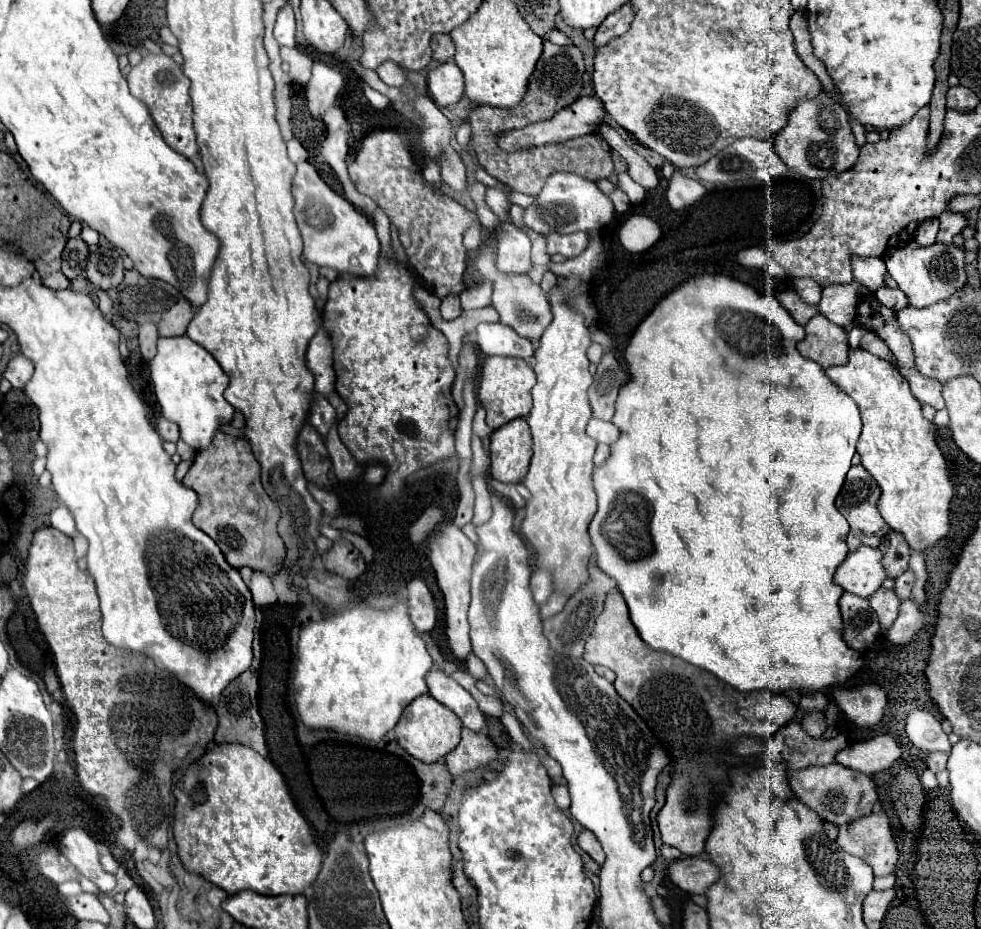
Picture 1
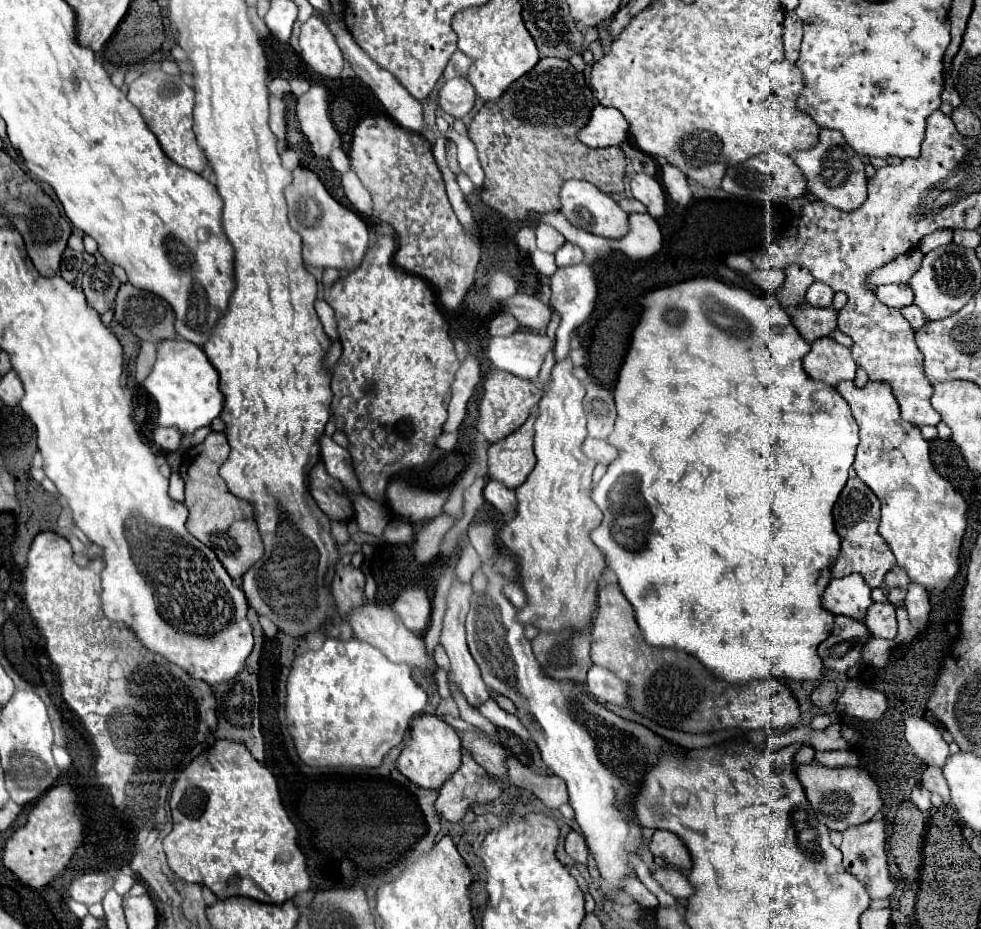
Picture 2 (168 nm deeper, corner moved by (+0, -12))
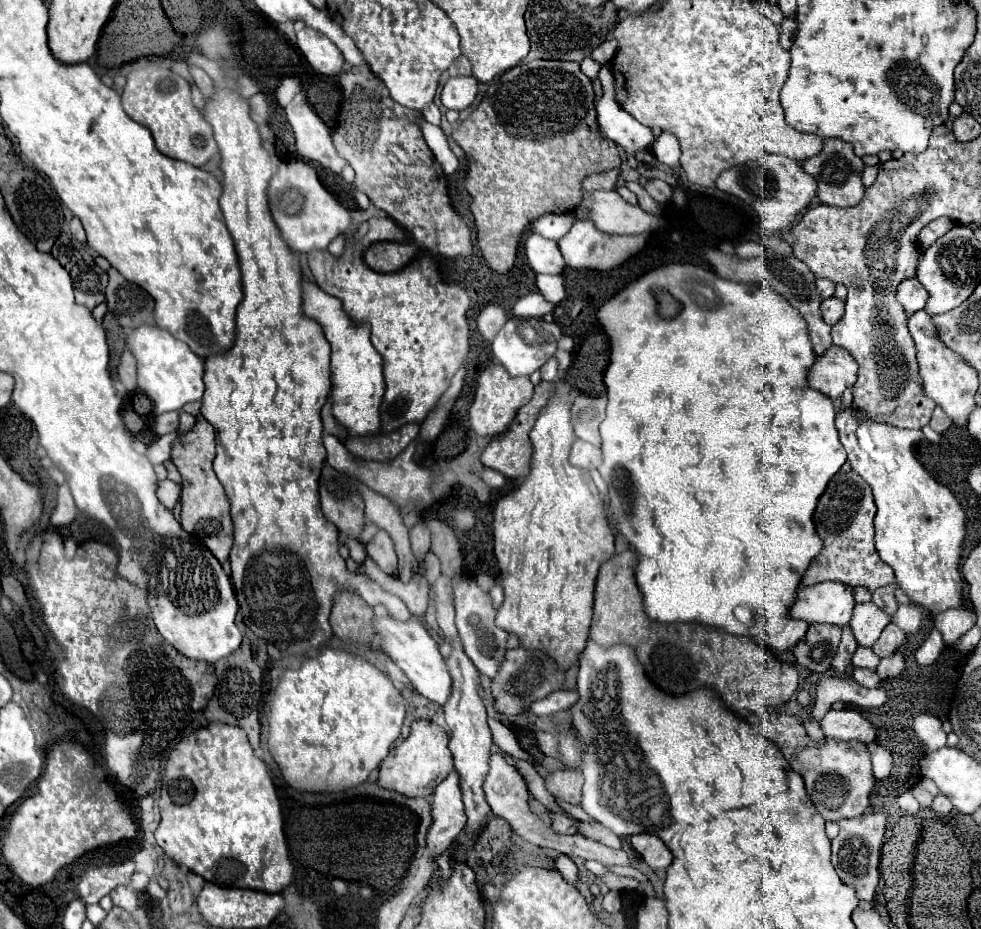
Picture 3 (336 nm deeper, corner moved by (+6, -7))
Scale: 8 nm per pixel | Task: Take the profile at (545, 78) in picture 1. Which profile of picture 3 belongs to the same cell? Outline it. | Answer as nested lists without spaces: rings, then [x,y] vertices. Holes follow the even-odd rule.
[[[532,60],[510,68],[488,86],[480,106],[454,128],[452,138],[464,150],[468,164],[474,160],[474,172],[468,168],[464,184],[472,196],[470,210],[476,220],[478,248],[496,272],[506,272],[514,264],[520,234],[528,224],[544,214],[574,212],[580,200],[580,182],[594,172],[620,166],[616,144],[600,136],[600,126],[596,124],[592,80],[582,74],[576,62]]]

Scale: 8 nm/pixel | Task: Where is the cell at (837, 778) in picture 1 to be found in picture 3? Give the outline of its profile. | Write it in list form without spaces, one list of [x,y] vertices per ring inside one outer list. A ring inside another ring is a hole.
[[[772,708],[760,712],[758,730],[782,750],[788,764],[804,778],[806,792],[810,794],[812,804],[818,808],[824,820],[836,822],[864,814],[866,806],[870,804],[870,792],[874,788],[870,752],[864,742],[836,742],[826,738],[824,744],[816,744],[808,738],[806,730],[802,730],[800,722],[792,714],[776,712]]]

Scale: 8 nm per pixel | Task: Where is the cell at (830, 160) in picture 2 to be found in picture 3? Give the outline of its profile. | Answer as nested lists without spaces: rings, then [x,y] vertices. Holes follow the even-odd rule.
[[[826,140],[824,150],[814,158],[804,160],[802,168],[818,182],[818,198],[822,204],[848,208],[848,206],[856,206],[864,196],[864,184],[862,184],[864,162],[862,162],[862,158],[858,158],[854,154],[852,144],[848,144],[848,142]]]

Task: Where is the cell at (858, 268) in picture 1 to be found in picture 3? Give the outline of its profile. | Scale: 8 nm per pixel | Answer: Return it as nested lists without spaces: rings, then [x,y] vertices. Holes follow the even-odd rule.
[[[910,278],[910,280],[904,280],[898,286],[898,296],[896,298],[904,306],[904,310],[908,314],[912,314],[912,312],[918,312],[918,310],[924,308],[924,304],[928,300],[928,292],[922,288],[922,284],[916,278]]]

